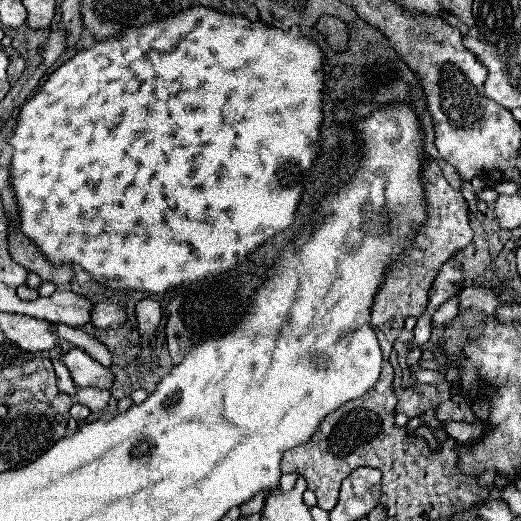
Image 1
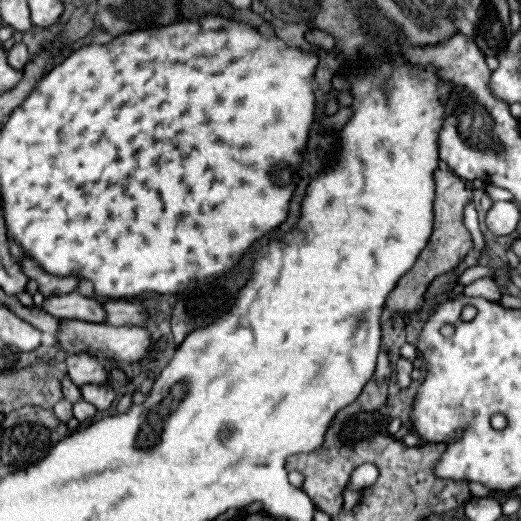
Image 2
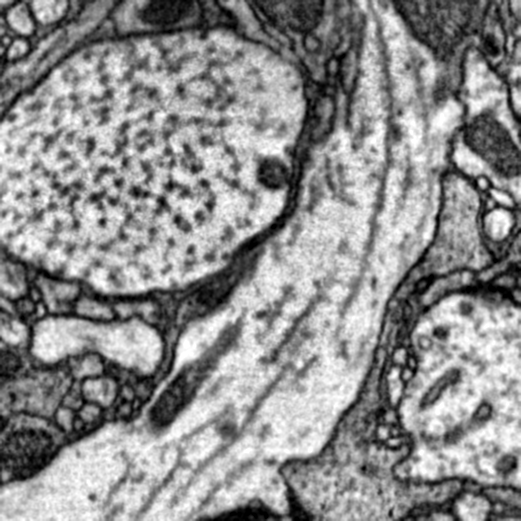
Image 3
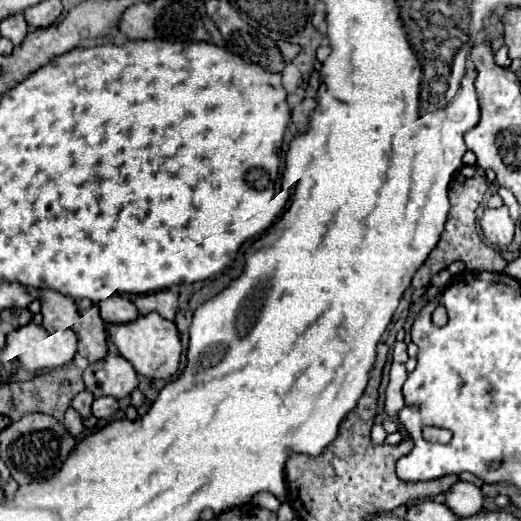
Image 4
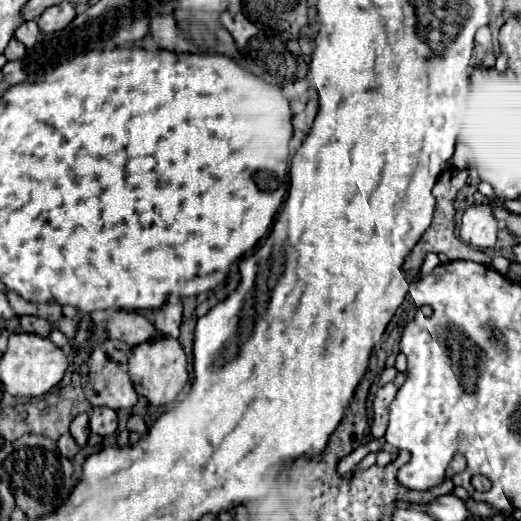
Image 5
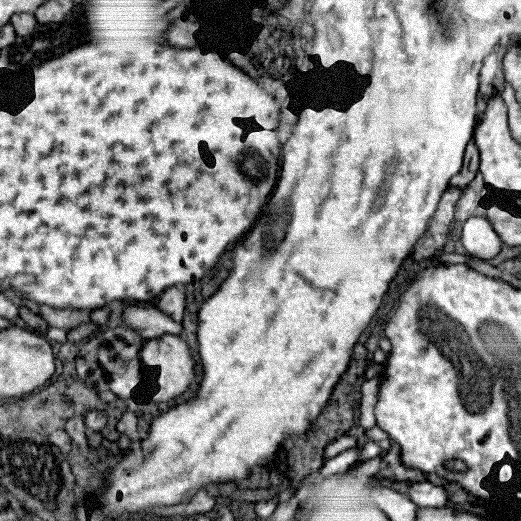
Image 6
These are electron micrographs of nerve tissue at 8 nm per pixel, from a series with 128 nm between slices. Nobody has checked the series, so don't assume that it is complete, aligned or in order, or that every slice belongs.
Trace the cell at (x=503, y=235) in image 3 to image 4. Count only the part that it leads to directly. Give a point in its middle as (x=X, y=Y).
(x=497, y=226)

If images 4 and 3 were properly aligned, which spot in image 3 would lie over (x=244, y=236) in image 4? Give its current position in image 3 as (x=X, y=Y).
(x=236, y=241)

